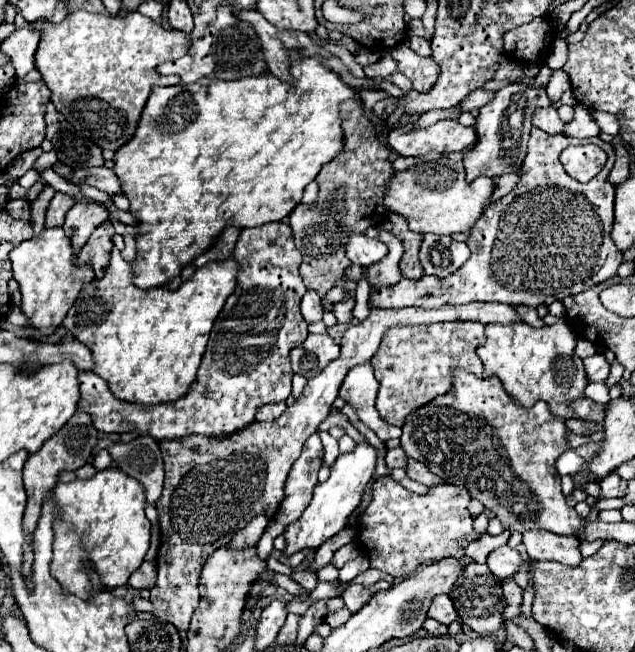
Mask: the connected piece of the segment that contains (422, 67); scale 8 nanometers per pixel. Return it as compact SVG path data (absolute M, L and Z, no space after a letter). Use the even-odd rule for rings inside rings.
M397 45L391 51L391 57L397 61L397 71L413 83L415 91L425 93L435 85L439 77L439 67L433 59L417 55L407 45Z

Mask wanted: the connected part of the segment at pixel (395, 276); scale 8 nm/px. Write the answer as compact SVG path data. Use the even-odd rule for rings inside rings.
M379 231L379 239L389 247L387 257L381 263L375 263L367 269L367 281L371 283L373 289L381 287L391 287L401 281L401 273L397 271L397 263L403 255L403 245L399 239L395 239L389 231Z

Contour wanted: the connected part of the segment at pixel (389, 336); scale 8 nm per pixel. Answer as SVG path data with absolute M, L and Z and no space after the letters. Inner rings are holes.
M471 321L435 323L435 325L401 325L385 331L377 353L371 359L375 377L381 383L377 395L377 411L389 417L391 425L403 427L407 415L427 405L439 395L449 393L453 371L465 369L477 377L483 375L483 363L477 357L477 347L485 343L485 327Z

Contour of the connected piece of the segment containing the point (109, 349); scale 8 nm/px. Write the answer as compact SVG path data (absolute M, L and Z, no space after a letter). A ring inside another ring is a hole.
M113 249L105 277L99 281L95 279L89 287L81 291L75 305L69 309L63 327L67 327L73 337L91 351L95 363L93 373L109 383L109 389L117 399L141 405L177 401L187 393L189 385L197 377L197 369L201 363L201 355L205 353L211 327L227 297L235 289L235 275L237 263L235 259L227 259L223 263L209 263L197 269L195 275L177 291L169 291L167 287L143 291L133 285L131 265L121 257L117 249Z

